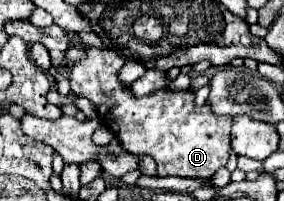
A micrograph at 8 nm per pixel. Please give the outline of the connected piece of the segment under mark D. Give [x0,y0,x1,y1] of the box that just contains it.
[69,46,231,180]

